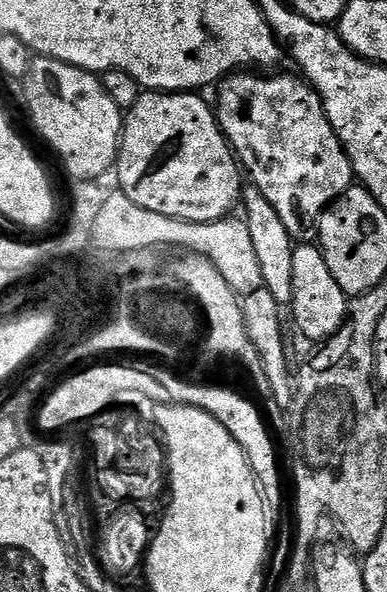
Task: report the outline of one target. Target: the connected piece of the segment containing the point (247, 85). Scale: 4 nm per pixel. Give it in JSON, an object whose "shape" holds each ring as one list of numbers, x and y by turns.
{"shape":[[236,70,217,85,219,104,217,115,227,143,231,145,246,175,251,175,250,183,269,198,269,206,277,210,285,230,292,238,307,238,316,231,323,211,338,196,352,187,353,173,350,159,339,140,339,136,323,109,322,98,307,80,295,76,275,76,279,74,256,74,251,70]]}

